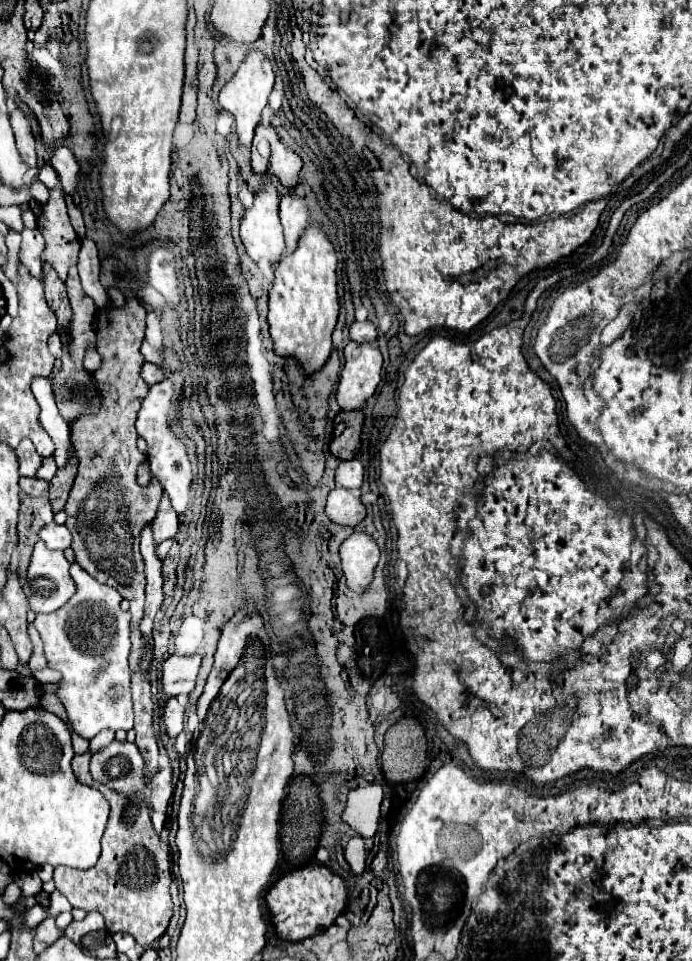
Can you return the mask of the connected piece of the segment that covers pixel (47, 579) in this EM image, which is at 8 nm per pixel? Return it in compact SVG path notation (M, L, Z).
M37 541L23 589L29 599L29 609L35 613L51 613L63 607L75 593L69 561L63 557L63 551L51 551Z

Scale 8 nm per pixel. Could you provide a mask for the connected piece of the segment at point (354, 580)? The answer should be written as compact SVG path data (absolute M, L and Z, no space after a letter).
M353 533L341 543L339 557L347 587L355 593L365 593L373 581L373 571L379 561L377 543L365 533Z

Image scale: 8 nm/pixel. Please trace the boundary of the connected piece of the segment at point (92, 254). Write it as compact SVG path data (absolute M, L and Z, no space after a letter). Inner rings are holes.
M91 239L81 241L81 251L79 251L79 277L83 283L83 291L95 301L95 305L101 309L107 305L107 291L99 281L99 257L97 257L97 247Z

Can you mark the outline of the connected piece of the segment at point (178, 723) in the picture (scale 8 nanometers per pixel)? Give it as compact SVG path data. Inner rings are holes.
M175 697L169 699L163 707L163 725L169 739L177 739L177 735L183 731L185 705L187 705L187 697Z

